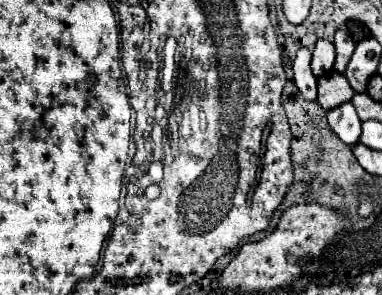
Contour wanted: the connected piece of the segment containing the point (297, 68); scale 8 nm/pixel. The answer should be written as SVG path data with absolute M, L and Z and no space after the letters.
M300 48L294 62L292 62L292 68L294 68L294 84L298 86L298 90L302 92L302 96L306 100L316 100L318 92L318 84L316 84L316 76L312 74L312 68L310 68L310 58L312 52L308 48Z

